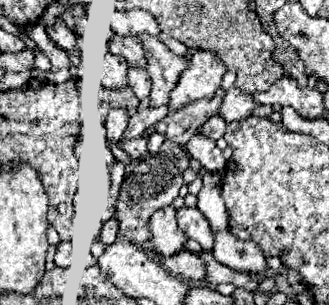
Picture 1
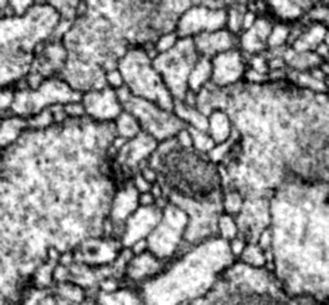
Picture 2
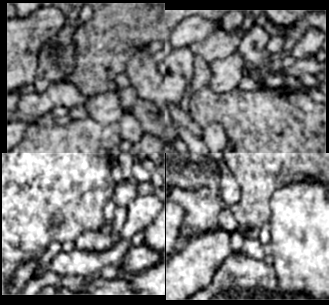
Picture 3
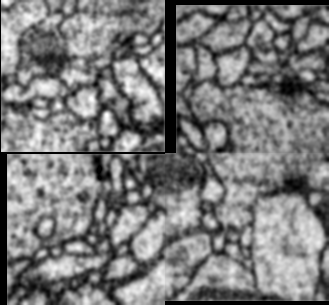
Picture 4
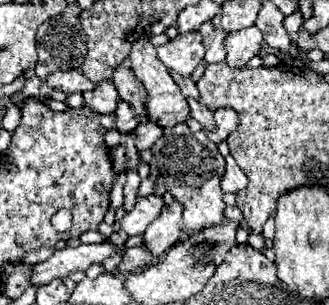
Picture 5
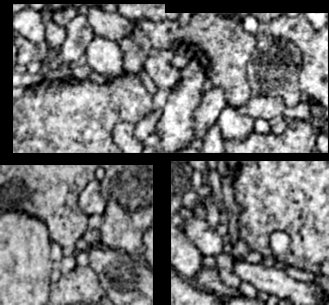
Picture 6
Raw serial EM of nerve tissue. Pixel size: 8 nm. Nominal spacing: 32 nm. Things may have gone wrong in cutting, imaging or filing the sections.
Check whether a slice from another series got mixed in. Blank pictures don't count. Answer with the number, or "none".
none

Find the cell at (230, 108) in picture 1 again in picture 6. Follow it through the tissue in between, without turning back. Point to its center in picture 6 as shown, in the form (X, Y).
(236, 127)

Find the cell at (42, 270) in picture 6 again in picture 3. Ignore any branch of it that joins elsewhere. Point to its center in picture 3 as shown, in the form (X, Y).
(307, 231)

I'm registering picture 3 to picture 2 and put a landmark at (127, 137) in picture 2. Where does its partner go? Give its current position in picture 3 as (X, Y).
(133, 139)

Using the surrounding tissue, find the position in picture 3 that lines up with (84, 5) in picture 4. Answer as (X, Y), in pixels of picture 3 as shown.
(98, 12)

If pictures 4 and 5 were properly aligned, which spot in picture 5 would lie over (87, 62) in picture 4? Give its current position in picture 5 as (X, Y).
(105, 55)

